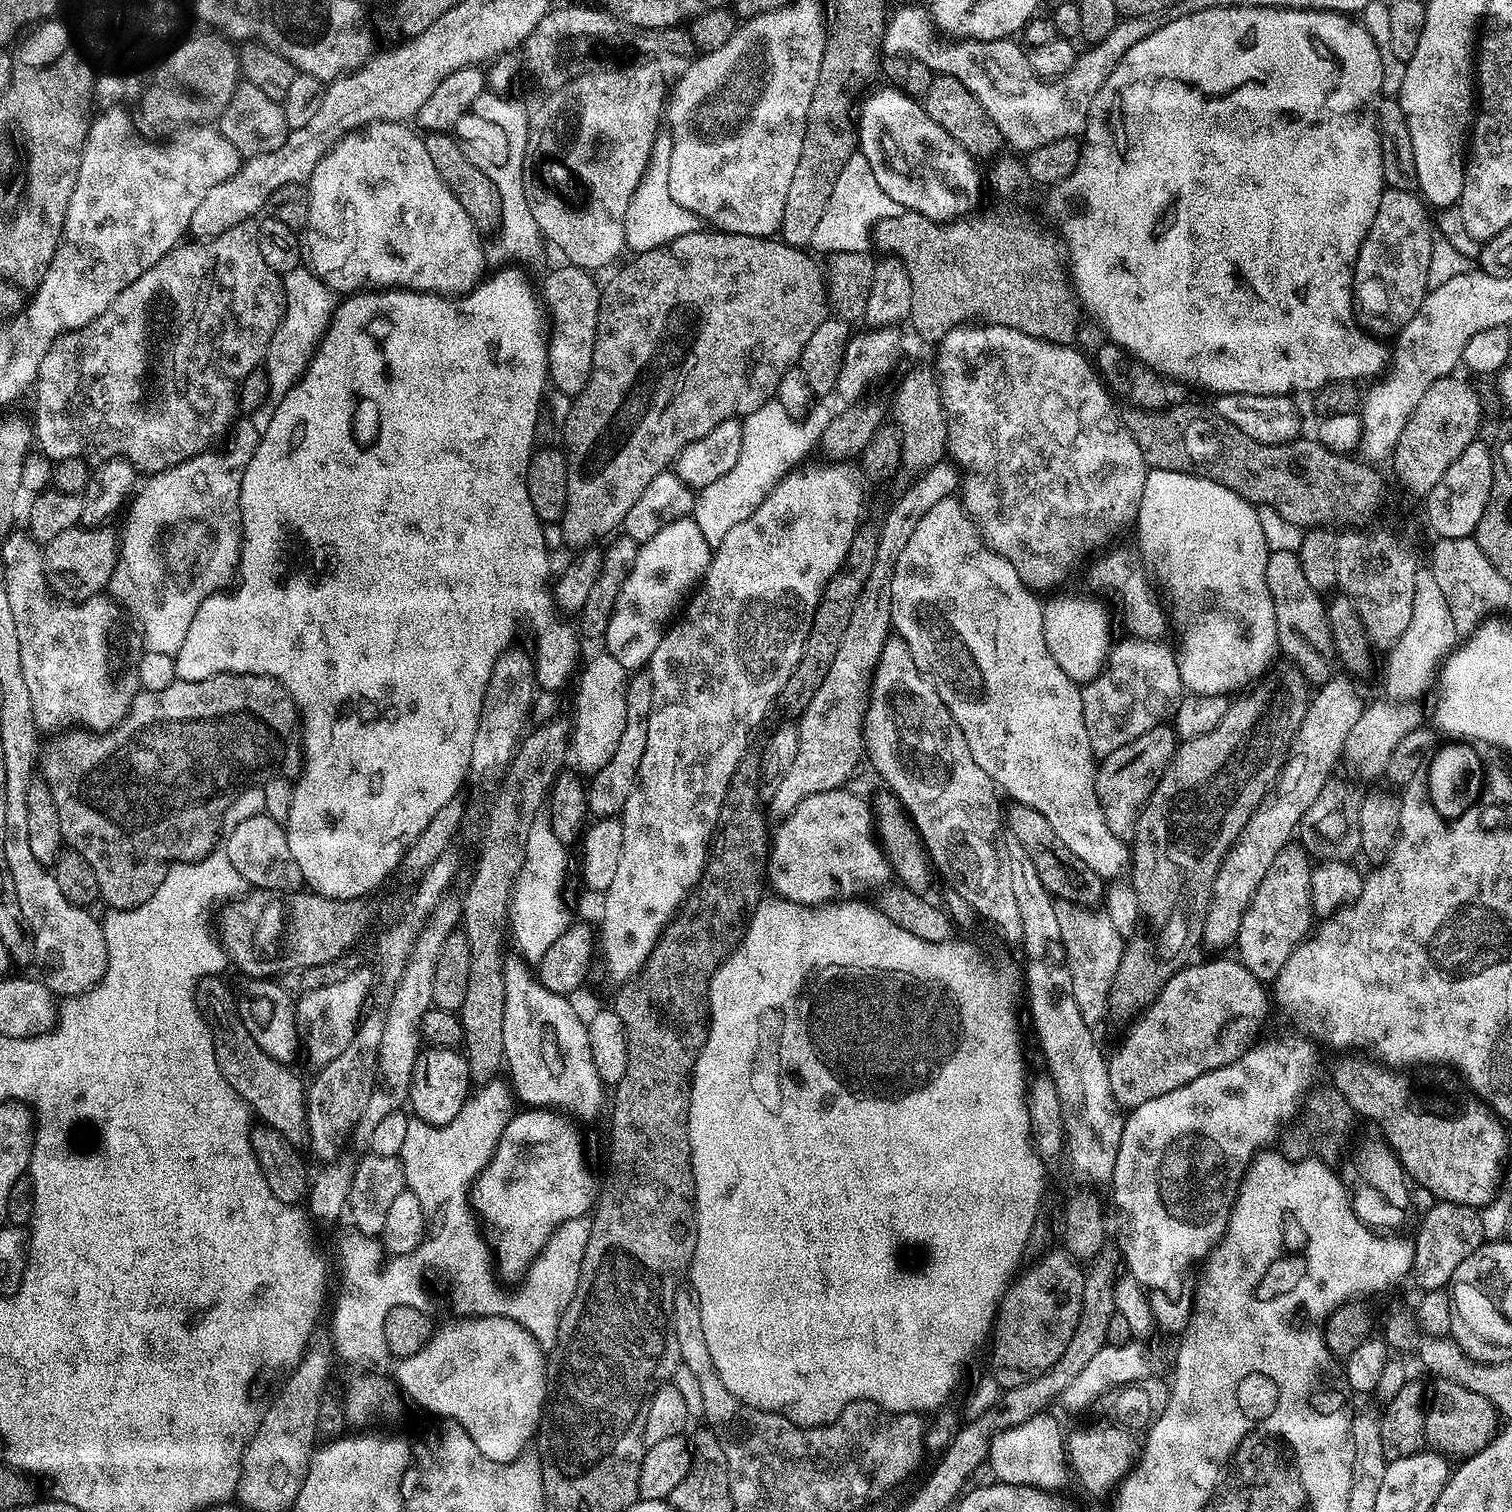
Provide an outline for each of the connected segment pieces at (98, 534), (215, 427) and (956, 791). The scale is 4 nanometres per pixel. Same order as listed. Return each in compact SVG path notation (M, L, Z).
M77 526L58 534L58 538L50 538L50 542L43 545L44 567L50 570L47 573L48 583L51 591L61 601L88 600L91 596L101 595L107 589L118 551L117 533L110 529L108 526Z
M255 219L238 222L230 230L217 236L201 239L196 244L181 242L171 248L167 254L142 278L134 278L114 298L111 308L107 308L94 322L73 332L63 332L58 339L46 350L36 375L34 392L36 390L36 420L34 419L34 440L39 451L43 452L49 460L55 462L62 458L82 458L89 462L103 462L123 458L130 461L137 473L151 474L165 472L167 468L178 466L198 454L209 451L215 440L220 440L233 431L240 412L240 383L250 374L250 370L261 367L264 356L270 346L270 338L274 338L274 330L284 317L284 282L281 273L270 270L262 258L262 250L258 250L258 223Z
M895 634L889 635L888 641L882 646L882 654L872 673L868 709L864 715L864 746L867 763L870 762L876 767L877 774L889 784L885 785L890 789L892 795L903 804L904 811L911 816L912 823L920 833L920 839L924 841L924 847L933 865L944 864L944 868L948 868L948 836L992 836L992 832L996 832L996 811L1002 808L1002 800L998 795L996 784L986 774L986 770L982 770L982 766L978 766L978 762L974 762L974 754L970 754L970 746L966 746L966 738L962 734L958 722L954 722L954 718L948 707L942 702L938 690L914 662L906 642Z

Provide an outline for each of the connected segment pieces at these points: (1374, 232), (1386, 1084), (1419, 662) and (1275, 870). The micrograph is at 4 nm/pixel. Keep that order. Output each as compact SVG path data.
M1388 188L1382 194L1382 202L1378 202L1378 214L1374 214L1374 222L1358 250L1356 267L1352 270L1352 298L1354 315L1361 328L1377 338L1395 337L1401 328L1418 314L1418 306L1422 306L1430 289L1427 274L1431 258L1431 244L1434 235L1434 224L1428 221L1429 209L1425 201L1416 192L1394 190Z
M1372 1060L1338 1061L1331 1083L1344 1095L1357 1117L1365 1116L1380 1127L1379 1135L1385 1144L1392 1147L1405 1173L1417 1185L1426 1187L1437 1201L1445 1200L1479 1210L1497 1199L1504 1159L1508 1156L1505 1121L1483 1099L1469 1094L1465 1081L1447 1067L1432 1066L1427 1070L1408 1071Z
M1419 569L1415 576L1414 609L1406 630L1393 643L1386 666L1386 692L1389 699L1412 702L1419 699L1435 681L1442 661L1455 649L1456 630L1446 599L1436 583L1431 569Z
M1302 843L1287 844L1285 848L1278 850L1278 858L1274 858L1270 870L1266 870L1266 878L1262 878L1246 914L1242 914L1242 926L1234 948L1235 951L1240 951L1240 963L1261 982L1272 982L1279 977L1286 958L1290 958L1290 954L1313 927L1310 890L1313 867L1309 852Z

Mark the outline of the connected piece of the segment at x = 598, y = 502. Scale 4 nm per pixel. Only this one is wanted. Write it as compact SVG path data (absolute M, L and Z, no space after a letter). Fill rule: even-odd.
M701 230L682 234L674 242L651 248L633 255L632 261L621 272L616 272L603 285L598 306L598 326L594 334L594 362L586 386L571 401L572 409L564 420L563 451L568 457L568 477L566 478L566 510L558 521L560 532L572 550L591 548L597 542L611 537L623 525L626 514L634 502L638 502L642 490L658 478L658 474L669 471L675 465L676 455L690 442L710 434L714 426L727 420L749 416L758 406L773 399L782 382L786 370L797 367L800 355L810 342L814 330L822 326L829 315L828 289L826 276L811 260L813 257L800 246L785 244L783 239L766 236L747 236L719 230Z

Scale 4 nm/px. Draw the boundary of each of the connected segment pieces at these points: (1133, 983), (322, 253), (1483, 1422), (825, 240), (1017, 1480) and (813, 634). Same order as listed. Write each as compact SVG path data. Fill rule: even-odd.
M1291 662L1281 663L1279 666L1273 667L1251 689L1252 696L1249 694L1241 695L1239 698L1233 699L1229 703L1226 710L1226 718L1222 718L1222 722L1218 722L1218 726L1214 726L1214 730L1210 730L1210 734L1202 734L1202 738L1194 738L1193 740L1183 741L1177 747L1174 758L1170 762L1170 766L1166 766L1166 774L1162 774L1162 778L1158 782L1158 786L1154 786L1154 794L1150 794L1150 798L1146 802L1146 806L1142 810L1142 814L1138 818L1138 826L1136 834L1130 841L1130 873L1132 872L1132 881L1130 887L1138 898L1138 910L1140 911L1140 920L1145 924L1148 923L1148 940L1144 940L1140 944L1137 952L1125 950L1122 954L1122 962L1118 962L1118 974L1114 974L1114 982L1108 991L1108 1003L1106 1005L1107 1015L1113 1016L1116 1020L1125 1020L1131 1022L1140 1013L1146 1011L1154 1002L1154 998L1158 998L1158 994L1162 990L1162 986L1166 986L1166 982L1181 968L1185 967L1188 955L1197 947L1201 947L1204 938L1204 923L1206 922L1206 914L1208 913L1208 903L1212 897L1212 887L1216 881L1216 875L1220 869L1220 864L1224 860L1224 856L1232 849L1232 845L1240 838L1240 833L1248 824L1248 820L1254 814L1254 810L1265 796L1272 790L1273 784L1279 778L1280 772L1284 769L1284 762L1290 755L1290 749L1293 747L1296 739L1296 731L1300 729L1300 723L1304 721L1304 715L1310 703L1310 685L1305 680L1304 675L1292 665Z
M381 120L379 124L368 125L363 131L348 133L336 143L336 147L331 152L324 155L322 162L318 162L312 179L307 185L310 214L308 215L308 227L300 232L300 254L307 271L314 273L317 281L331 289L333 293L355 294L361 290L400 289L431 292L455 298L472 291L485 275L484 248L480 245L482 233L476 229L474 222L470 222L470 214L462 210L462 202L458 202L458 198L454 198L446 182L438 178L438 170L434 170L434 162L430 162L430 154L426 154L423 139L419 135L416 137L408 127L409 125L404 122Z
M1437 1379L1436 1393L1431 1393L1430 1403L1427 1405L1425 1420L1426 1430L1424 1431L1424 1439L1429 1449L1435 1450L1445 1458L1467 1458L1478 1454L1478 1450L1482 1450L1488 1445L1492 1439L1496 1437L1498 1431L1498 1413L1490 1400L1487 1400L1482 1394L1476 1394L1474 1390L1468 1390L1466 1386L1455 1384L1449 1380Z
M853 154L844 164L844 169L838 174L838 182L834 182L834 190L830 194L830 202L826 202L826 210L822 210L822 218L814 229L810 241L813 253L828 252L868 252L870 244L860 240L864 235L875 229L876 223L886 218L900 216L906 209L882 186L878 186L878 178L874 178L874 170L870 170L870 162L862 154ZM816 251L816 252L815 252Z
M1041 1414L1022 1422L1013 1428L1003 1428L992 1437L988 1446L987 1467L992 1467L992 1472L997 1481L1002 1484L1031 1484L1033 1486L1052 1486L1060 1480L1060 1460L1062 1464L1062 1432L1060 1424L1049 1414Z
M861 526L857 528L854 534L854 542L850 542L850 550L844 559L844 567L835 572L830 578L830 582L825 586L820 604L816 607L814 622L802 658L798 662L798 666L794 666L794 674L790 674L790 678L786 678L786 686L782 686L782 690L776 695L774 712L775 715L781 716L779 718L781 721L799 721L800 717L804 715L806 706L810 706L814 694L818 694L826 674L830 674L830 666L834 666L834 657L838 654L838 646L842 646L842 634L846 630L846 626L850 626L850 614L854 611L854 602L858 598L858 594L862 594L862 590L866 586L866 578L870 578L870 568L874 563L874 558L877 557L878 542L879 531L875 527Z

